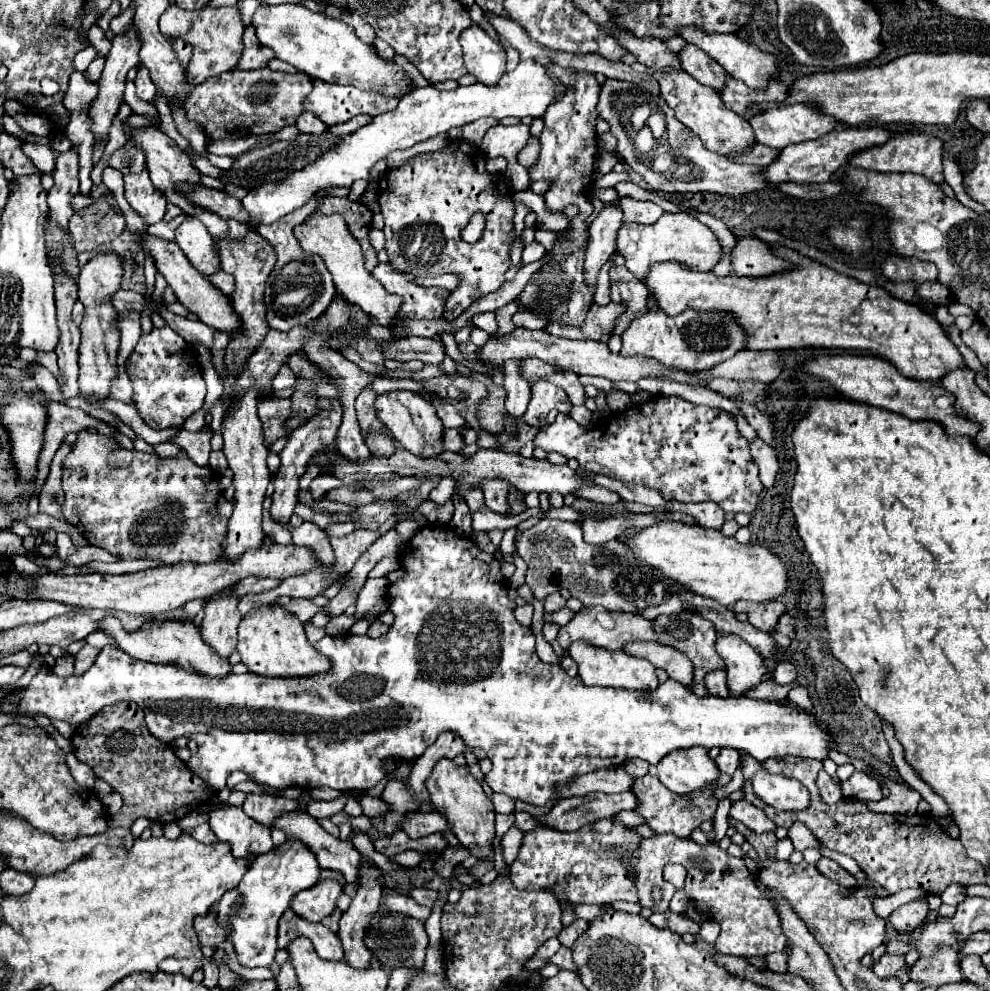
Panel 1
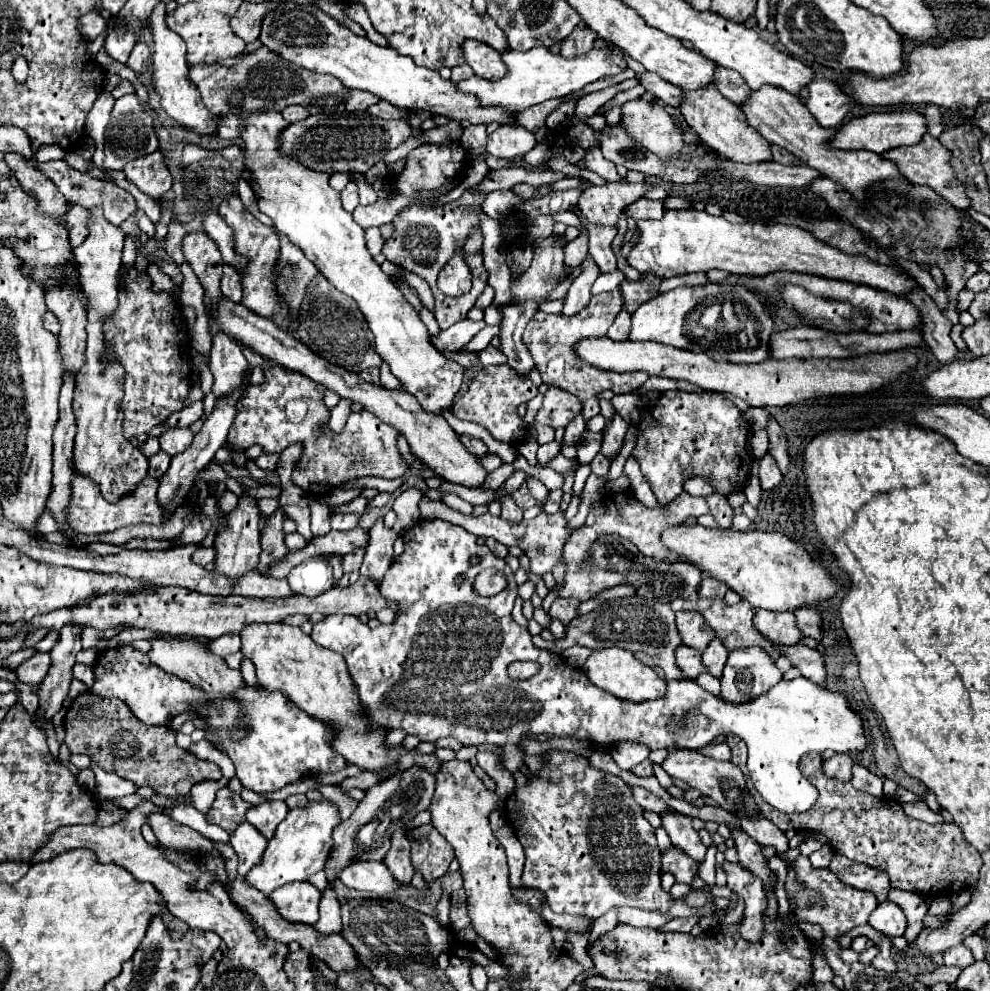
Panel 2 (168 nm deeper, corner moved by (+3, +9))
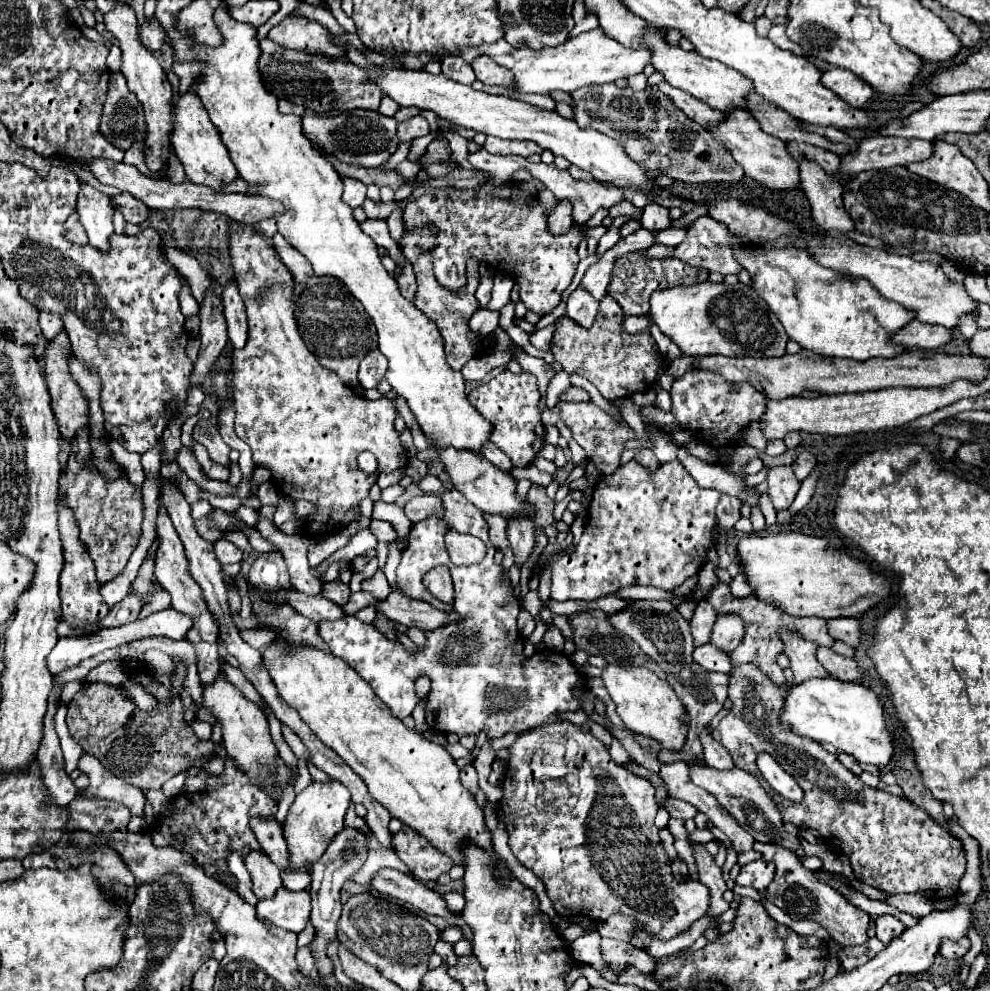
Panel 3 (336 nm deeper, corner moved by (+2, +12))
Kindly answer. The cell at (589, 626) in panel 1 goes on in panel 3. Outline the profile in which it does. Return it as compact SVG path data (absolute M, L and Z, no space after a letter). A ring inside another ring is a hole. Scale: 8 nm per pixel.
M636 600L630 602L624 610L618 610L608 616L608 622L624 636L632 638L644 654L648 654L652 660L660 664L660 668L666 672L666 680L674 688L676 696L682 700L686 710L690 712L690 730L686 744L679 752L661 750L658 758L662 763L672 763L680 760L688 762L692 758L703 758L703 748L698 742L698 734L706 728L706 724L722 710L722 704L726 700L726 688L728 688L728 674L710 674L702 670L692 660L692 634L688 622L682 618L682 614L676 610L676 606L668 600Z

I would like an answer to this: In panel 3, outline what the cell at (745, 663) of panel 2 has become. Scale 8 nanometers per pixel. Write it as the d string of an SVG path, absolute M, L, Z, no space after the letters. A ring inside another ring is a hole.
M756 664L734 666L728 676L728 700L732 702L732 708L728 716L720 720L720 726L712 736L726 746L738 768L750 772L758 780L762 780L762 776L754 762L756 754L762 750L774 754L778 764L794 774L798 784L806 790L802 802L786 802L782 796L768 792L778 804L784 824L816 830L828 846L834 844L850 858L858 880L884 892L920 892L933 899L952 898L958 893L958 882L966 870L966 854L956 836L910 800L862 784L858 776L850 774L850 770L846 770L838 758L828 754L818 742L782 730L778 714L782 710L784 692L762 674Z

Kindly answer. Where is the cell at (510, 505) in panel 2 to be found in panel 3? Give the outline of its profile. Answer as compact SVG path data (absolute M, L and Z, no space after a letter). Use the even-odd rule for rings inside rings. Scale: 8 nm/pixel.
M524 516L508 520L508 540L516 552L516 566L520 568L534 548L534 522Z

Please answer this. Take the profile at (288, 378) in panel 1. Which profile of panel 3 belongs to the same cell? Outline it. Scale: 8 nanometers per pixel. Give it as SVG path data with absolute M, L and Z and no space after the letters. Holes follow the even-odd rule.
M230 278L224 284L222 292L224 310L226 310L226 324L228 324L228 338L234 348L244 348L248 340L248 324L246 324L246 310L244 302L238 294L238 284L234 278Z

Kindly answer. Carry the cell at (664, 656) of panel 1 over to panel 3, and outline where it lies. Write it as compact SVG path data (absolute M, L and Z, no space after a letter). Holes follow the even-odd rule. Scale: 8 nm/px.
M704 644L704 646L694 648L692 658L694 658L696 664L700 664L708 672L724 672L724 674L728 674L732 670L730 656L722 654L722 650L714 648L712 644Z

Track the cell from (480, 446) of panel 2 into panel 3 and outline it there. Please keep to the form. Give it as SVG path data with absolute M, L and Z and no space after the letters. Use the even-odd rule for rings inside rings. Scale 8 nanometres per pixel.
M486 442L480 452L482 452L482 456L486 456L494 466L498 466L500 470L508 472L508 470L512 468L510 458L506 458L506 454L502 454L502 450L498 450L498 446L494 446L492 442Z

